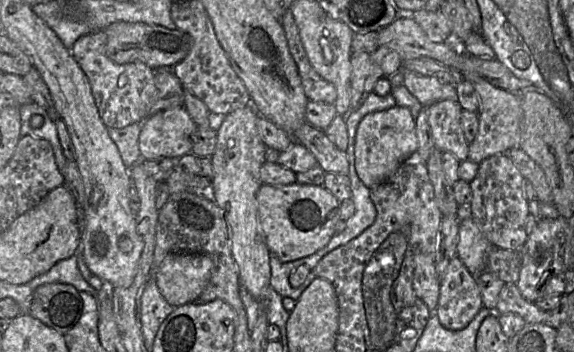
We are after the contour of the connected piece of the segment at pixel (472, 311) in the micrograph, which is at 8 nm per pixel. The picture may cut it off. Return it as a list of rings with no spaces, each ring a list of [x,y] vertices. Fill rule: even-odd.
[[[457,257],[453,258],[440,279],[438,304],[434,312],[440,324],[450,331],[462,330],[483,307],[476,277]]]

